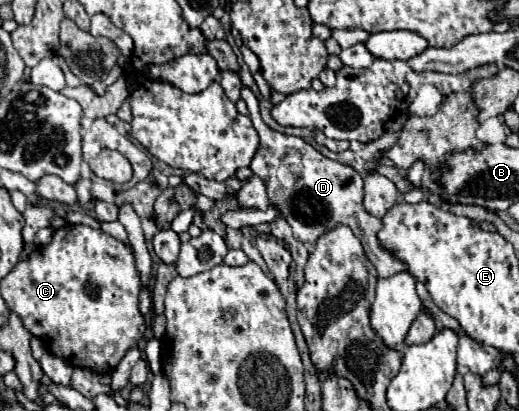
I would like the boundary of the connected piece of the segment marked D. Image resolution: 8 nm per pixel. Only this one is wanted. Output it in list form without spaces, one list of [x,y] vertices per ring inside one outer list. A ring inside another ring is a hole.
[[[242,87],[242,99],[246,101],[254,129],[260,135],[260,149],[254,161],[250,163],[250,169],[264,181],[270,203],[280,207],[280,213],[292,227],[294,237],[300,239],[302,243],[316,243],[318,235],[326,231],[326,227],[332,227],[332,223],[346,223],[360,239],[364,253],[376,267],[378,279],[390,277],[392,273],[408,271],[404,261],[396,261],[396,257],[392,257],[388,249],[380,249],[380,241],[376,241],[376,229],[380,229],[380,217],[372,217],[364,209],[362,203],[364,191],[360,173],[354,167],[340,165],[324,157],[304,139],[272,131],[268,125],[264,125],[258,113],[258,99],[248,87]],[[282,161],[288,161],[288,165],[286,163],[282,165]]]

